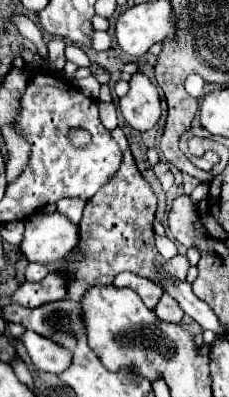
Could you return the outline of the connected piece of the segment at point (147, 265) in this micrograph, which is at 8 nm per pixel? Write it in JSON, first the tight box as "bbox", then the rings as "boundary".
{"bbox":[69,127,189,301],"boundary":[[[117,127],[113,129],[113,139],[121,147],[123,161],[113,181],[103,185],[85,205],[83,219],[79,223],[79,245],[85,249],[85,261],[73,269],[73,277],[69,283],[69,297],[73,301],[81,301],[91,287],[95,285],[111,285],[113,277],[121,271],[131,271],[141,277],[153,275],[153,265],[157,261],[165,263],[165,269],[177,279],[185,279],[189,271],[189,259],[181,255],[181,261],[163,261],[155,249],[153,239],[153,217],[157,209],[157,197],[151,185],[145,181],[141,171],[135,165],[125,133]]]}

